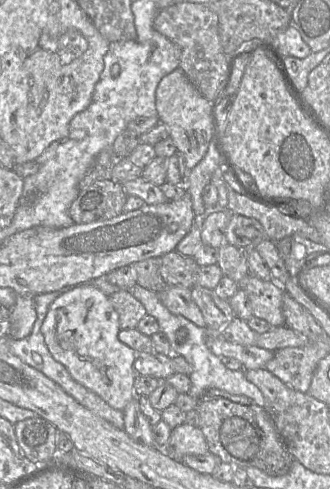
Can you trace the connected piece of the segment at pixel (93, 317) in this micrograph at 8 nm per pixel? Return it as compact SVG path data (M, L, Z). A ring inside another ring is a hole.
M91 284L71 287L56 298L51 303L41 326L41 332L51 355L66 367L73 379L96 393L112 408L123 411L131 400L138 398L134 388L137 376L134 362L138 354L118 339L119 331L119 315L109 296Z

